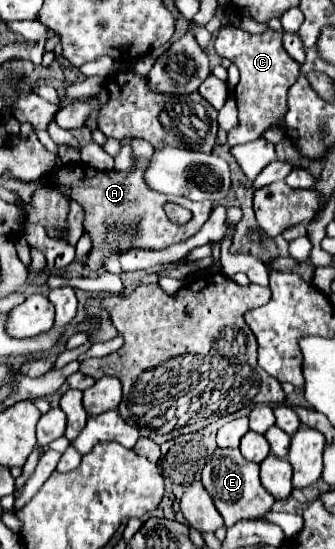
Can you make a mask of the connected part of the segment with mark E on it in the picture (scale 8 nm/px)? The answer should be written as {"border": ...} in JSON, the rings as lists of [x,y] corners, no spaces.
{"border":[[[216,448],[214,454],[206,458],[206,466],[202,470],[202,484],[212,496],[218,512],[222,514],[226,528],[234,526],[238,520],[244,518],[264,516],[274,504],[274,498],[260,482],[260,466],[256,462],[248,462],[238,448]]]}

